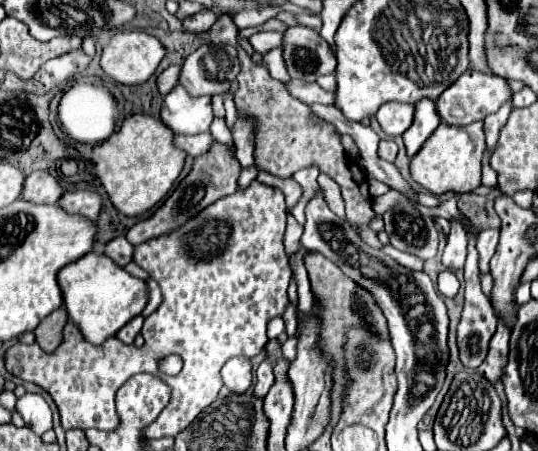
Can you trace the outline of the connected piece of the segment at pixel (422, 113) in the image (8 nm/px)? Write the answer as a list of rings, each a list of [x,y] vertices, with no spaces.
[[[417,101],[415,103],[415,117],[411,127],[403,133],[403,141],[407,147],[407,155],[415,155],[423,141],[437,129],[439,113],[435,111],[435,101]]]

